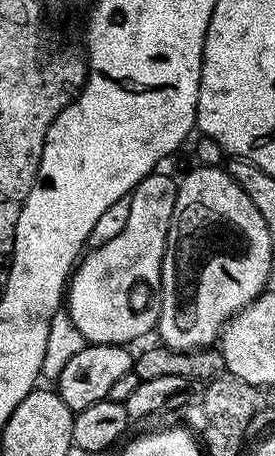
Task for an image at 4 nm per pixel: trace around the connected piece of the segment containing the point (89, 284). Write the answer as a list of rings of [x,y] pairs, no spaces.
[[[164,171],[151,173],[129,195],[129,219],[109,243],[94,246],[78,262],[65,290],[65,312],[71,316],[84,342],[125,345],[154,330],[159,323],[161,267],[167,246],[173,207],[179,186]]]

